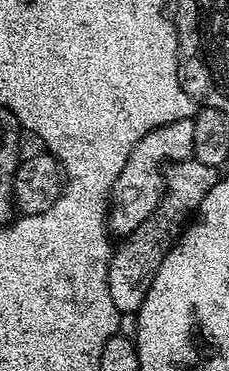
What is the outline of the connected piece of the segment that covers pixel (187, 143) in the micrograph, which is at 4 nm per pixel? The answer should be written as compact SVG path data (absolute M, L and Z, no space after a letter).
M194 119L169 122L145 134L145 138L141 138L141 142L133 146L125 162L125 170L121 170L117 182L111 187L111 204L115 207L123 204L123 208L112 207L109 212L109 228L116 237L127 236L137 230L137 226L141 226L145 218L160 211L165 191L165 165L168 162L192 159L193 132Z

